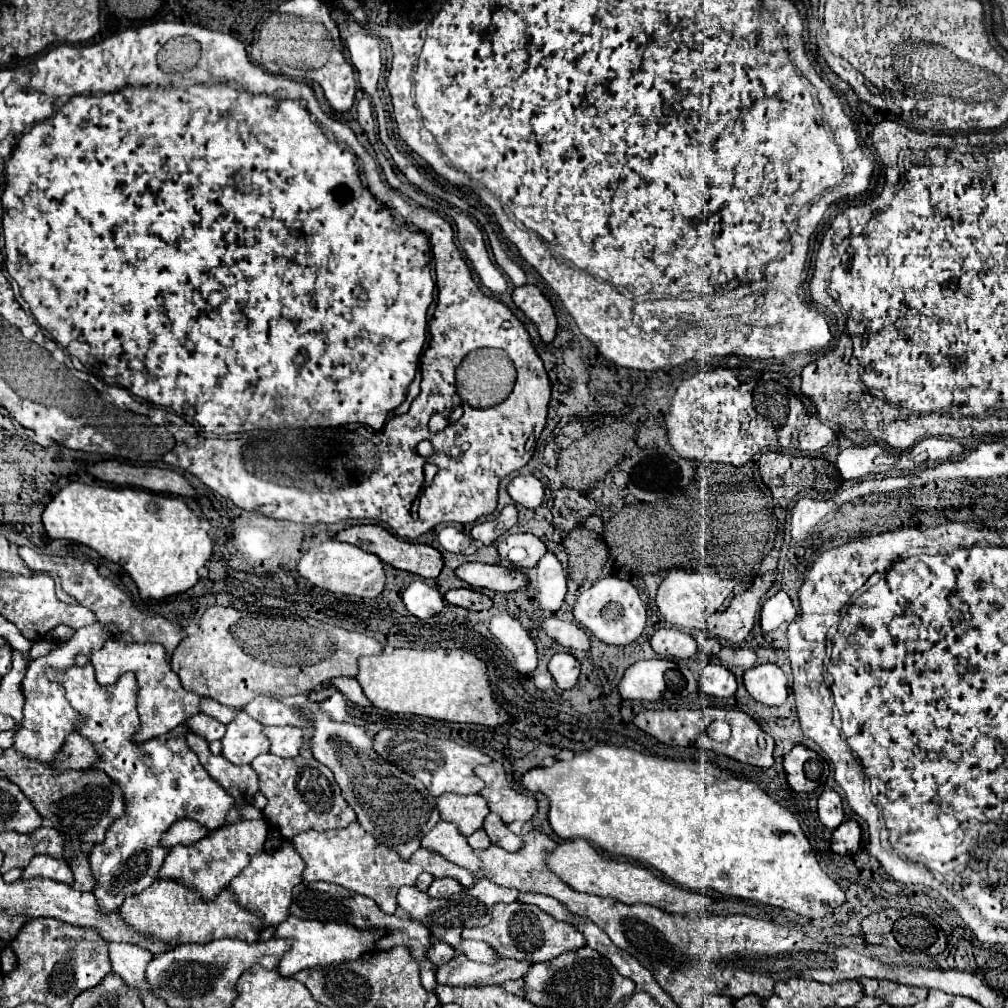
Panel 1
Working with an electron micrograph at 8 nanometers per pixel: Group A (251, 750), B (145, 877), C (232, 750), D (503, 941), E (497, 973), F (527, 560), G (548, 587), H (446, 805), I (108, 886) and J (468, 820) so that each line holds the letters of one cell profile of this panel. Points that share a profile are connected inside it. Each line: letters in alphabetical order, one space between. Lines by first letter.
A C
B I
D
E
F
G
H J

